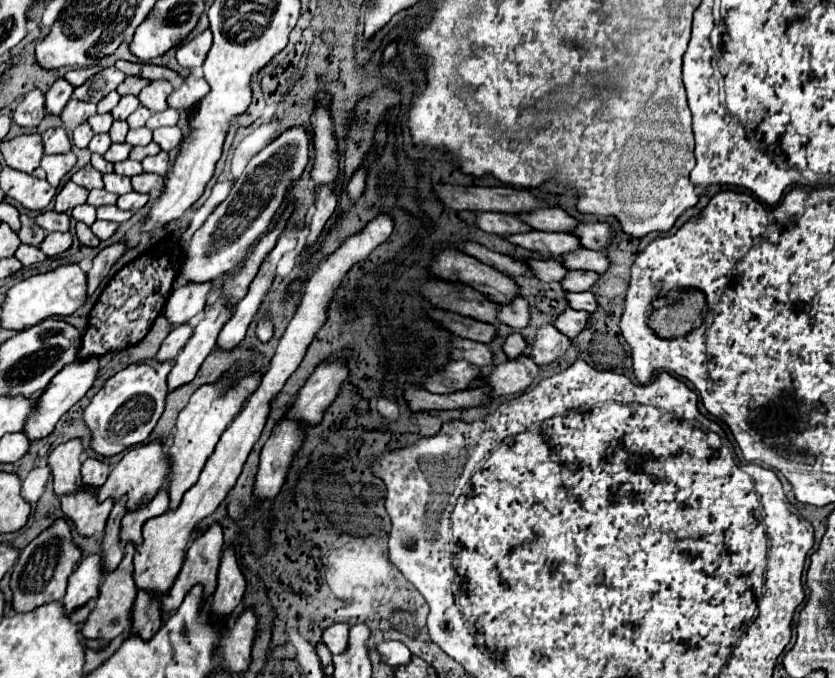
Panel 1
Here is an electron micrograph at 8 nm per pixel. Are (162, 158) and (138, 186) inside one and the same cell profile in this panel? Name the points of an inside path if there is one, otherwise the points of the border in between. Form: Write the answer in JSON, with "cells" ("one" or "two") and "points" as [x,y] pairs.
{"cells":"two","points":[[144,171],[148,173],[159,174],[159,176],[164,177]]}

